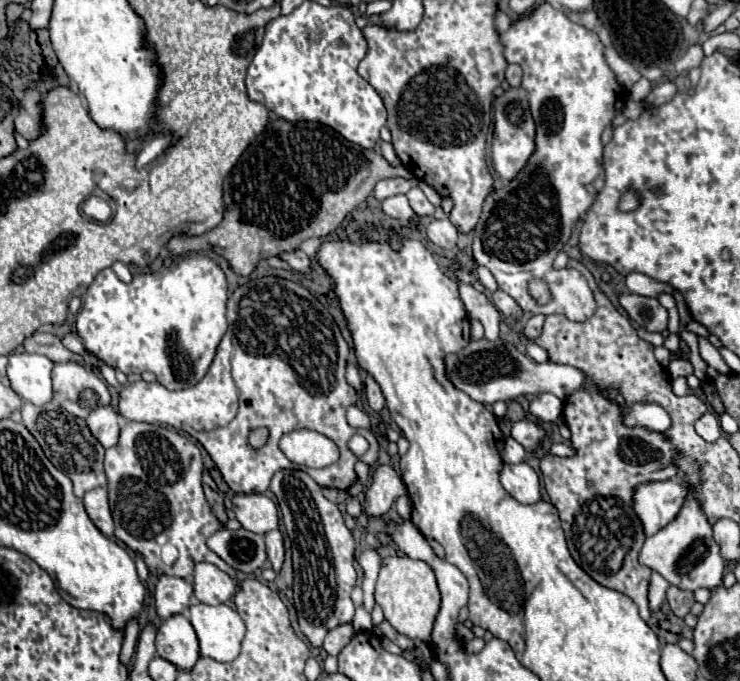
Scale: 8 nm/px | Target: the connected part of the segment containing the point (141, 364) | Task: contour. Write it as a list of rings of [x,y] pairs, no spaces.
[[[187,254],[161,274],[133,276],[131,284],[123,284],[111,268],[105,268],[85,292],[85,302],[77,314],[77,334],[83,338],[87,352],[111,368],[125,374],[153,372],[167,390],[183,390],[195,386],[207,374],[215,358],[217,346],[227,332],[225,304],[225,274],[211,258],[201,254]]]

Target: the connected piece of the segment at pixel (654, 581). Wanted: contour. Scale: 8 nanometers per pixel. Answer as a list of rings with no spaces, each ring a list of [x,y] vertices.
[[[657,572],[651,574],[651,584],[649,584],[649,608],[651,612],[659,612],[663,602],[665,602],[665,594],[667,594],[669,582],[663,576],[657,576]]]

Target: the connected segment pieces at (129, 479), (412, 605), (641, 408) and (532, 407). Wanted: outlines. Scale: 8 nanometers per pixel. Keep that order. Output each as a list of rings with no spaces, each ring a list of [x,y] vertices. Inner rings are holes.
[[[127,422],[121,428],[117,446],[105,452],[105,474],[115,536],[125,542],[127,548],[141,554],[151,574],[191,580],[195,564],[211,562],[229,576],[235,576],[235,570],[207,546],[207,538],[221,530],[223,524],[205,500],[201,472],[203,462],[199,448],[177,430],[159,424]],[[165,544],[173,544],[179,550],[179,558],[171,566],[161,560],[161,548]]]
[[[387,556],[383,558],[377,588],[375,588],[375,600],[383,608],[385,620],[403,636],[411,640],[431,640],[433,624],[439,612],[439,588],[435,582],[433,570],[419,560],[409,560],[407,556]]]
[[[609,392],[609,396],[621,404],[623,412],[627,414],[625,416],[625,424],[629,424],[629,426],[639,426],[641,424],[641,426],[645,426],[649,430],[663,432],[671,424],[669,414],[661,406],[657,406],[657,404],[633,404],[633,406],[625,406],[621,396],[617,392]]]
[[[539,394],[529,404],[529,414],[539,422],[557,422],[563,410],[563,400],[553,394]]]

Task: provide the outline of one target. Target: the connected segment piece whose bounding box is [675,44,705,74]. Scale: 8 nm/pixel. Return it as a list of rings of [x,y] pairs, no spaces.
[[[693,44],[687,50],[687,54],[675,62],[675,70],[681,74],[681,72],[689,72],[693,68],[699,68],[701,62],[703,62],[703,58],[705,58],[705,54],[703,54],[701,44]]]

